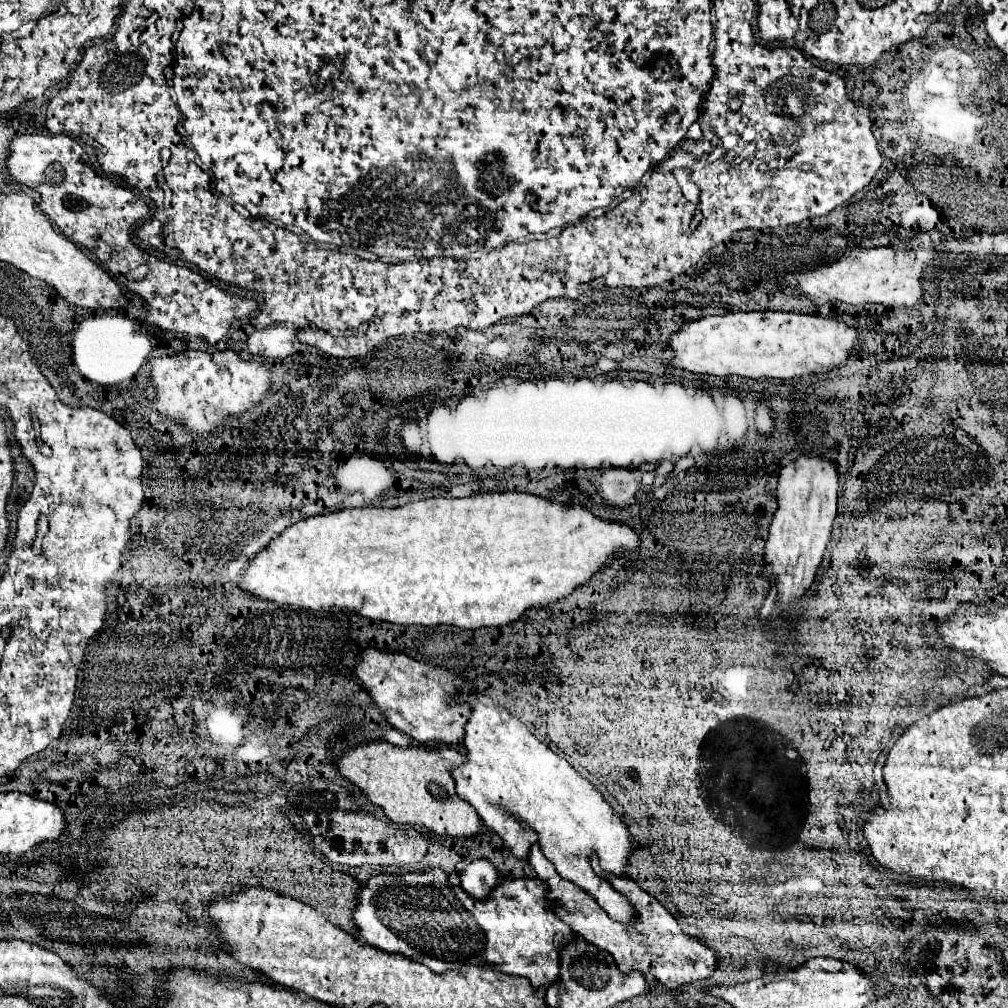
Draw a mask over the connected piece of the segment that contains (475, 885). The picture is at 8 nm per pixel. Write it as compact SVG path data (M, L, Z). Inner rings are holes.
M473 860L461 872L461 886L467 894L473 894L475 900L487 898L495 882L497 882L497 870L487 860Z

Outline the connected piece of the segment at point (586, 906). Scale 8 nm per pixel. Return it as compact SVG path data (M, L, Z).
M539 846L531 848L529 866L549 886L547 898L557 902L555 912L559 914L559 918L563 922L567 922L567 926L571 926L573 932L579 934L583 940L591 942L599 950L607 950L615 958L615 964L617 964L621 974L641 972L645 976L653 976L659 984L663 984L667 990L673 990L673 992L679 992L685 984L691 984L691 982L697 982L701 978L707 978L707 976L715 974L717 958L715 958L715 952L711 948L707 948L701 940L683 934L681 928L679 928L679 920L655 896L641 890L637 882L603 872L599 868L599 860L595 856L591 856L591 866L595 868L595 872L599 876L607 878L617 892L625 894L625 898L639 912L641 920L639 920L637 926L623 926L619 922L609 920L607 912L601 910L597 906L597 902L587 892L579 890L577 886L573 886L573 882L567 882L557 874L555 866L541 854Z

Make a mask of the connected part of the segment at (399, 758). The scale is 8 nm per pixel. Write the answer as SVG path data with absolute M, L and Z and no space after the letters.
M371 742L345 752L341 760L337 760L337 766L339 772L357 784L373 804L381 806L393 822L427 828L437 836L471 838L483 830L483 822L475 808L455 792L451 770L463 762L465 756L449 746L399 748L389 742Z

